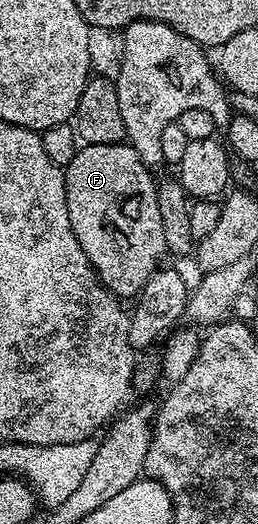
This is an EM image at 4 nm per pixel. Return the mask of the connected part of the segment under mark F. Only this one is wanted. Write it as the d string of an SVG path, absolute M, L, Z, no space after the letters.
M128 143L121 145L82 145L78 154L64 166L66 174L66 202L68 219L76 235L76 243L88 255L92 267L103 285L119 299L137 298L138 292L163 264L162 255L167 252L161 227L155 178L151 170L136 155Z

